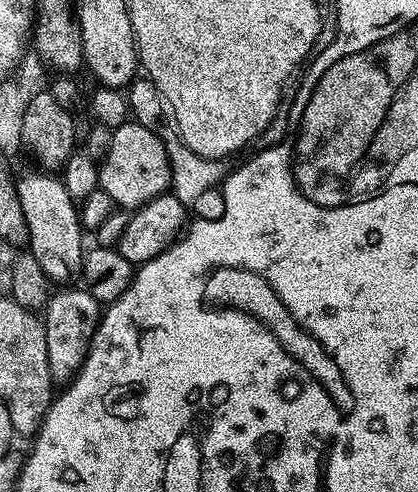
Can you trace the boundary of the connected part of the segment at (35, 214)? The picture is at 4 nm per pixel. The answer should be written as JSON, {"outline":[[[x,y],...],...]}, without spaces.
{"outline":[[[47,172],[29,174],[18,181],[17,191],[23,204],[23,216],[27,220],[29,233],[28,253],[39,262],[50,283],[69,284],[78,273],[79,267],[87,253],[87,246],[81,243],[83,227],[79,206],[68,195],[62,179]]]}

